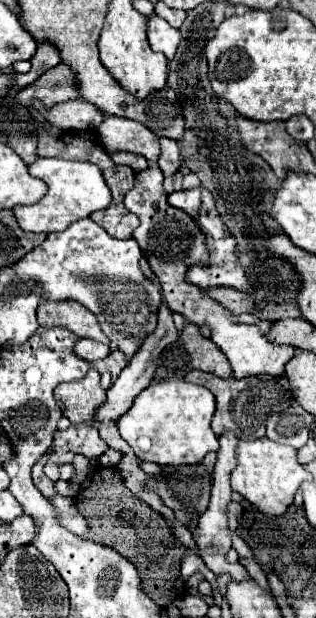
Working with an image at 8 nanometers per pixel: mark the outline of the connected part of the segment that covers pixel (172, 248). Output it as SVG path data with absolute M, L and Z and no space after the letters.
M158 167L136 173L136 185L132 187L132 191L126 193L124 205L140 217L140 225L132 237L140 245L142 255L148 259L154 275L160 279L166 305L172 311L182 313L188 321L210 329L210 341L216 347L220 347L222 353L228 357L236 379L242 379L246 375L260 375L260 373L282 375L284 365L294 355L292 345L276 345L268 341L266 333L262 333L258 325L236 323L234 315L224 305L210 299L204 289L198 289L196 285L186 281L186 273L190 267L210 263L208 247L204 241L204 233L196 225L196 221L186 211L168 205L168 195L162 187L162 181L164 175Z

